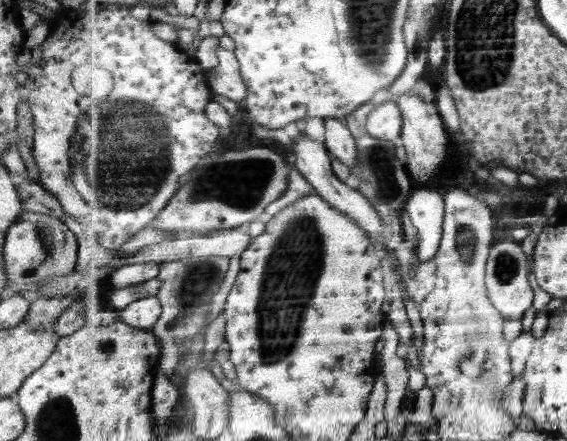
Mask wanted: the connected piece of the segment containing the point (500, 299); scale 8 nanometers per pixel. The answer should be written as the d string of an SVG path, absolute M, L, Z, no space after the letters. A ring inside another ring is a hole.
M503 240L495 244L488 262L488 296L506 319L520 320L536 305L536 286L527 273L527 254L517 240Z

